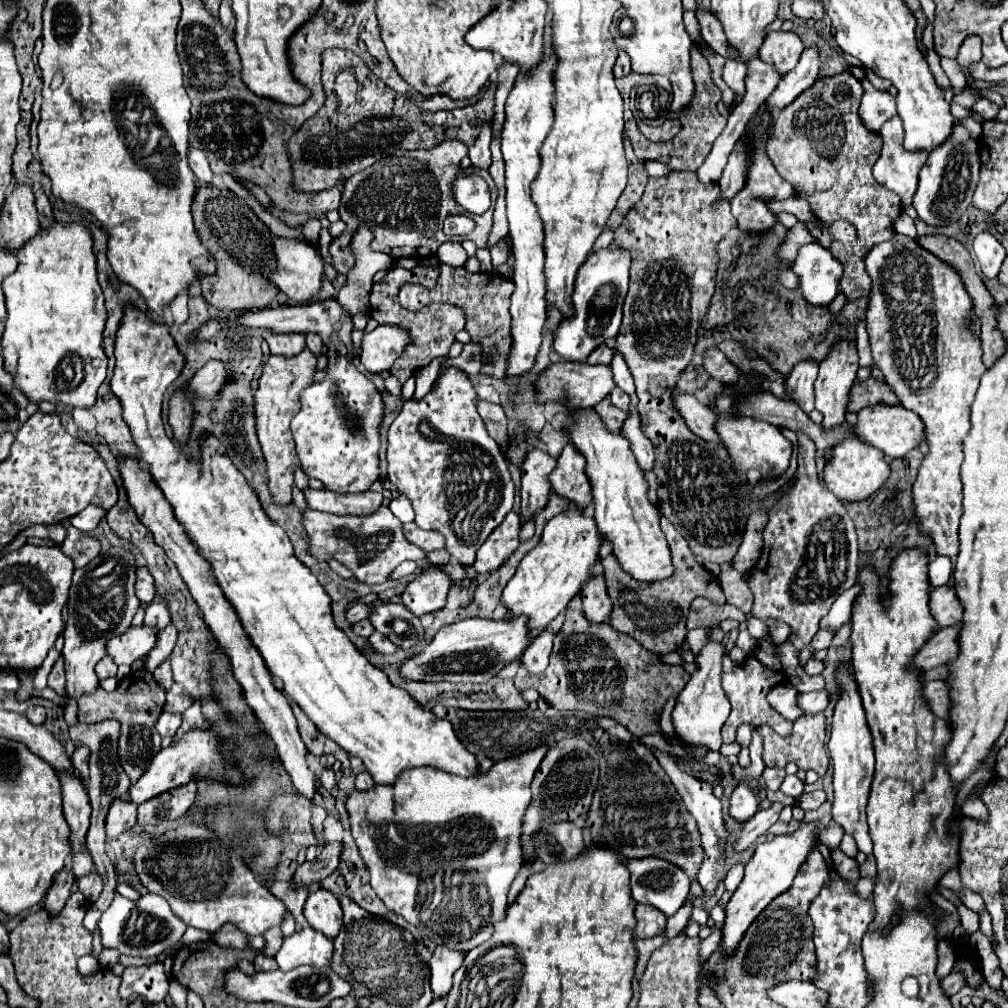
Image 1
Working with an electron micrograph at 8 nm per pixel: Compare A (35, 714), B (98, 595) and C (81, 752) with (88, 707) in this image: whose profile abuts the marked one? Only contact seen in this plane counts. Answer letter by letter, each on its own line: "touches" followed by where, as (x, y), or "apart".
A: apart
B: touches (88, 693)
C: apart

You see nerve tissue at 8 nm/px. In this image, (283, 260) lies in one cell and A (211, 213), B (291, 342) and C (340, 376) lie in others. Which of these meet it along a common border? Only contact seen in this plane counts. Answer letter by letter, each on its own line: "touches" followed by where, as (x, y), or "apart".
A: touches (275, 265)
B: apart
C: touches (306, 301)

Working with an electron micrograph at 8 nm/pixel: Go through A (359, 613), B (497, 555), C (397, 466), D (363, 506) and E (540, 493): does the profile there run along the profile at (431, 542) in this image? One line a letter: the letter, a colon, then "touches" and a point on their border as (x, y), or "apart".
A: apart
B: apart
C: touches (431, 530)
D: apart
E: apart

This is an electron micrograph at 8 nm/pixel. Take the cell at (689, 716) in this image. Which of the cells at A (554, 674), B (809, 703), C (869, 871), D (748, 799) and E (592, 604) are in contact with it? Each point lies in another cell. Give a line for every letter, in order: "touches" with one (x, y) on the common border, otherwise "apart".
A: touches (683, 686)
B: apart
C: apart
D: apart
E: apart

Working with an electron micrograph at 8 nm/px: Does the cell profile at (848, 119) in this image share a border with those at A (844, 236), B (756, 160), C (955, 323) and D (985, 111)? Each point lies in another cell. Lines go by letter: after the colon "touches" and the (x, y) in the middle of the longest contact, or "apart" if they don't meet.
A: touches (844, 220)
B: touches (775, 166)
C: touches (882, 241)
D: apart

